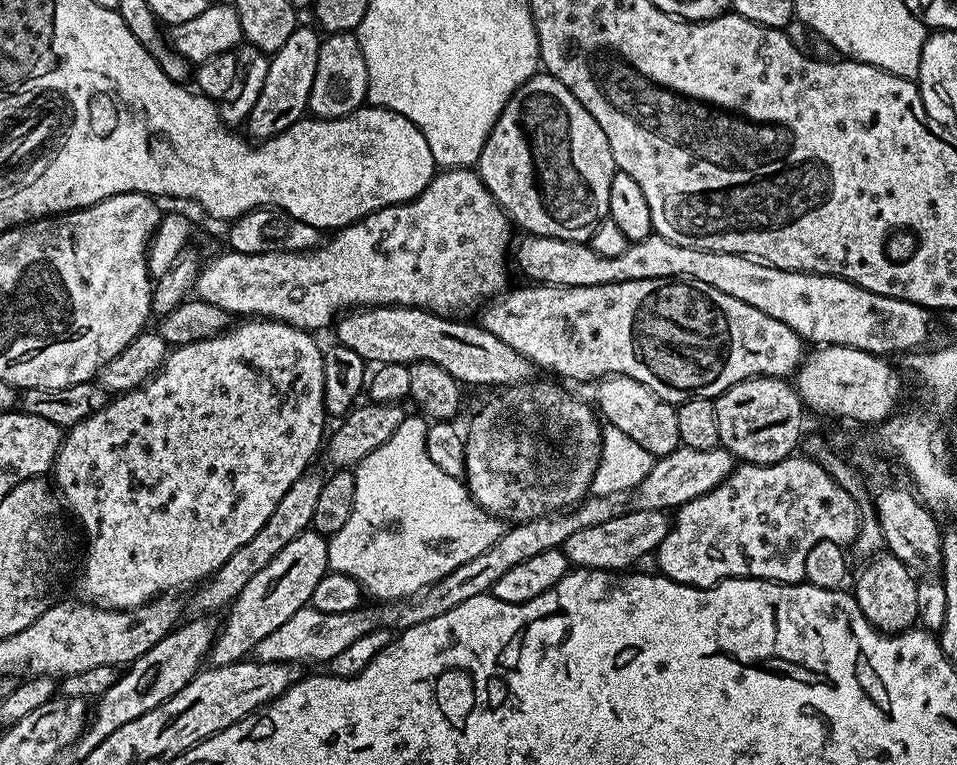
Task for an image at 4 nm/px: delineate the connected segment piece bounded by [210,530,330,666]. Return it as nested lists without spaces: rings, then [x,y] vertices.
[[[309,530],[294,538],[290,546],[285,546],[265,568],[250,578],[250,582],[246,582],[246,586],[242,586],[242,594],[232,601],[226,612],[228,617],[224,620],[224,628],[222,624],[212,643],[211,663],[215,666],[237,664],[255,653],[258,642],[262,642],[266,634],[278,630],[278,626],[298,614],[298,610],[309,607],[314,586],[318,586],[318,581],[329,571],[328,540],[325,537]]]

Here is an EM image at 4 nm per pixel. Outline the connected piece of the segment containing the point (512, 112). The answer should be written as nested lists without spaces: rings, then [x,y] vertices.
[[[537,74],[530,77],[512,95],[510,102],[506,102],[498,122],[494,122],[486,142],[482,145],[482,154],[478,165],[478,171],[486,190],[490,190],[490,194],[496,199],[500,209],[507,214],[509,221],[517,229],[525,228],[523,231],[533,236],[553,236],[559,240],[578,240],[581,242],[591,241],[596,225],[607,217],[610,206],[610,182],[617,170],[614,158],[610,154],[610,142],[606,142],[606,134],[602,134],[602,126],[598,126],[598,122],[594,122],[590,110],[586,110],[586,106],[582,106],[582,102],[578,102],[578,98],[574,98],[574,94],[570,94],[570,90],[566,90],[566,86],[562,86],[562,82],[558,82],[558,78],[547,74]]]

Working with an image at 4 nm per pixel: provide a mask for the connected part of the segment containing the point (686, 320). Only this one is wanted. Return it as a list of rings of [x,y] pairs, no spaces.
[[[642,278],[630,282],[614,282],[602,286],[574,286],[573,288],[558,288],[555,286],[528,286],[532,288],[516,288],[505,291],[495,297],[483,309],[484,320],[482,327],[490,330],[494,338],[502,338],[506,346],[518,350],[522,358],[526,358],[537,369],[546,368],[550,372],[557,372],[560,376],[569,376],[572,380],[592,380],[609,376],[625,376],[634,378],[634,382],[642,382],[646,390],[650,390],[659,400],[665,400],[670,405],[679,406],[688,400],[702,398],[714,401],[716,397],[730,390],[736,383],[756,377],[788,378],[804,362],[806,355],[805,341],[786,322],[778,322],[778,318],[770,318],[770,314],[762,314],[762,310],[754,310],[754,306],[746,306],[746,302],[738,302],[738,298],[730,298],[730,294],[722,294],[722,290],[714,290],[714,286],[706,286],[706,282],[697,280],[671,280],[670,278]]]

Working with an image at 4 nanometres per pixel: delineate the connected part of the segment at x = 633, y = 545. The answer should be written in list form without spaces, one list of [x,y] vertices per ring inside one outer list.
[[[636,508],[632,512],[621,511],[614,518],[609,518],[607,522],[602,522],[599,526],[586,526],[586,530],[578,530],[575,534],[570,534],[562,546],[564,557],[568,559],[569,565],[578,568],[593,568],[603,572],[624,572],[631,564],[639,562],[643,556],[651,557],[655,553],[656,547],[666,538],[670,527],[670,516],[667,511],[642,510]]]

